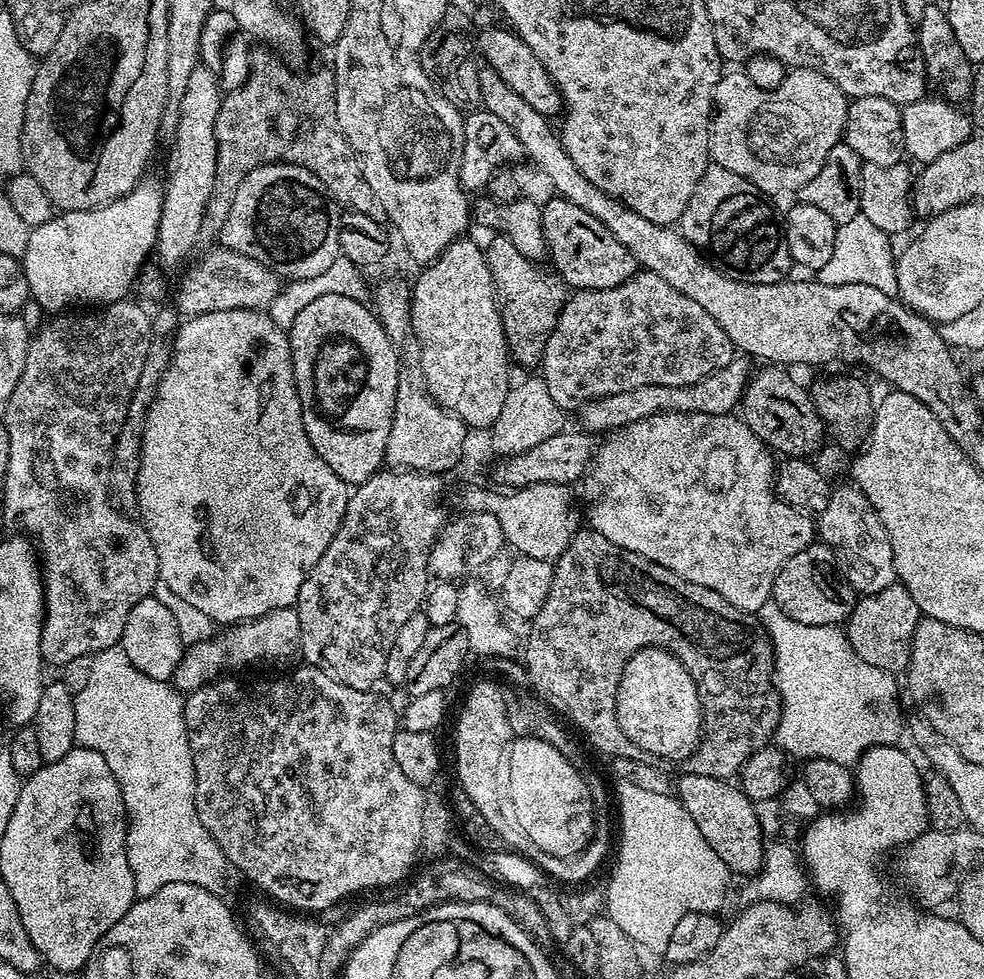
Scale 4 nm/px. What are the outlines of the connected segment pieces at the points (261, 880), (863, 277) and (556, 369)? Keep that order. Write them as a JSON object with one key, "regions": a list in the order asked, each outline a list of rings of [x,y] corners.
{"regions":[[[[299,667],[289,676],[272,676],[269,680],[217,678],[210,684],[195,688],[187,693],[184,721],[194,762],[198,818],[202,826],[206,826],[214,842],[218,842],[218,846],[224,851],[229,865],[235,871],[237,868],[250,883],[257,884],[268,895],[265,897],[292,910],[320,914],[323,908],[332,908],[339,900],[344,900],[355,892],[364,892],[367,888],[388,888],[400,879],[403,881],[413,871],[412,863],[415,862],[416,855],[421,855],[422,852],[422,810],[426,792],[421,785],[410,782],[410,778],[402,774],[402,769],[394,759],[394,734],[398,730],[398,718],[383,695],[375,696],[377,693],[372,690],[354,690],[354,686],[346,686],[317,668]]],[[[859,215],[850,218],[850,222],[839,225],[834,238],[834,251],[830,254],[830,258],[826,261],[826,266],[818,269],[818,278],[826,286],[850,286],[851,284],[865,284],[866,286],[874,286],[874,290],[882,290],[889,294],[897,291],[896,262],[897,257],[892,256],[892,244],[889,233],[883,232],[874,226],[874,222],[870,222],[870,218]]],[[[640,270],[635,276],[613,288],[576,290],[565,299],[564,309],[560,311],[558,322],[554,326],[550,338],[544,344],[542,379],[550,390],[550,398],[554,398],[554,402],[558,402],[560,408],[579,410],[589,402],[602,400],[605,396],[622,394],[626,390],[634,390],[638,386],[674,386],[677,388],[678,386],[690,386],[694,382],[702,382],[702,378],[722,370],[722,366],[729,364],[733,358],[734,349],[726,330],[722,330],[722,326],[718,326],[718,322],[714,322],[714,318],[710,318],[710,314],[706,314],[706,310],[702,310],[702,306],[698,306],[698,302],[694,302],[686,294],[682,294],[674,286],[670,286],[670,282],[658,278],[658,274]]]]}

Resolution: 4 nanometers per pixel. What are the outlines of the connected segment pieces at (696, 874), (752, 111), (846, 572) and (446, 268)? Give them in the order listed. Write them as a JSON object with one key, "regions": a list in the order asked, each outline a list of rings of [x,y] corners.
{"regions":[[[[624,780],[619,781],[616,786],[617,788],[614,788],[614,796],[615,799],[616,796],[620,799],[618,807],[624,811],[624,846],[622,857],[615,859],[617,865],[616,877],[611,879],[612,891],[606,894],[606,915],[645,953],[656,952],[656,954],[660,954],[663,953],[664,947],[670,942],[670,934],[674,934],[674,926],[678,926],[678,922],[682,922],[682,918],[686,914],[691,912],[711,912],[716,914],[721,911],[719,908],[723,906],[724,895],[728,892],[730,873],[726,862],[722,862],[722,858],[718,858],[718,854],[714,854],[714,850],[710,850],[710,842],[706,842],[706,838],[702,838],[702,830],[698,830],[698,826],[694,826],[694,818],[690,818],[690,814],[686,814],[686,810],[676,799],[675,795],[653,794],[652,791],[642,790],[641,787],[634,786],[633,783]]],[[[793,68],[785,75],[784,81],[771,90],[764,90],[754,86],[754,82],[750,82],[747,71],[725,71],[716,87],[716,103],[712,118],[712,143],[710,145],[711,163],[722,166],[726,170],[734,170],[734,174],[742,174],[742,178],[746,178],[746,182],[753,184],[758,191],[764,193],[765,197],[773,198],[772,196],[778,195],[779,192],[799,193],[800,188],[806,186],[806,182],[810,182],[810,178],[814,178],[814,174],[818,174],[818,170],[822,170],[830,150],[834,150],[834,146],[843,141],[849,103],[849,97],[845,96],[844,91],[830,78],[826,78],[826,74],[822,74],[816,68]]],[[[855,486],[831,489],[826,510],[818,514],[818,536],[834,553],[834,563],[860,596],[873,596],[897,583],[894,550],[874,506]]],[[[461,238],[454,241],[446,250],[442,250],[442,254],[437,260],[430,264],[423,265],[419,269],[420,277],[417,278],[416,284],[411,285],[412,290],[412,327],[411,335],[416,336],[416,340],[420,343],[420,372],[424,375],[422,379],[423,387],[426,389],[429,396],[441,404],[447,412],[453,412],[456,417],[467,424],[469,429],[484,428],[491,429],[492,423],[498,418],[498,414],[502,414],[502,406],[506,406],[506,394],[510,387],[510,379],[508,380],[508,364],[510,365],[510,357],[508,355],[508,339],[504,333],[504,323],[502,322],[502,314],[500,313],[500,304],[496,301],[496,287],[494,286],[494,278],[492,271],[488,265],[488,257],[485,249],[480,248],[474,241],[469,238]]]]}

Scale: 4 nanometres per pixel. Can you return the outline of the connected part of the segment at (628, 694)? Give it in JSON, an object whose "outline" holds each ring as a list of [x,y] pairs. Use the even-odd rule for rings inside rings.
{"outline":[[[642,648],[628,660],[619,682],[615,710],[629,743],[657,759],[687,761],[703,736],[704,716],[697,684],[680,660],[664,648]]]}

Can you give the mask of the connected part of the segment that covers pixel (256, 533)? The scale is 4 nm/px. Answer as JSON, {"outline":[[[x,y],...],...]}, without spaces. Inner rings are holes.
{"outline":[[[234,308],[214,310],[206,314],[187,317],[184,325],[172,340],[172,362],[163,370],[156,385],[156,394],[148,403],[148,413],[142,419],[140,465],[137,470],[135,507],[140,510],[139,519],[154,542],[158,554],[160,579],[185,602],[190,602],[197,610],[210,617],[217,625],[231,626],[253,620],[270,610],[293,607],[298,598],[298,590],[308,571],[326,554],[326,546],[340,529],[346,514],[349,485],[345,484],[326,462],[310,446],[310,438],[302,422],[302,406],[296,389],[296,379],[292,369],[292,351],[285,329],[278,327],[267,311],[259,308]]]}

